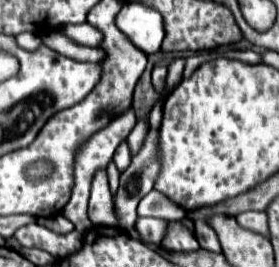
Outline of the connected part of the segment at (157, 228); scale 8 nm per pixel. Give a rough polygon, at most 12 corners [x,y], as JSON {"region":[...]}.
{"region":[[139,218],[135,230],[143,244],[159,244],[165,220]]}

